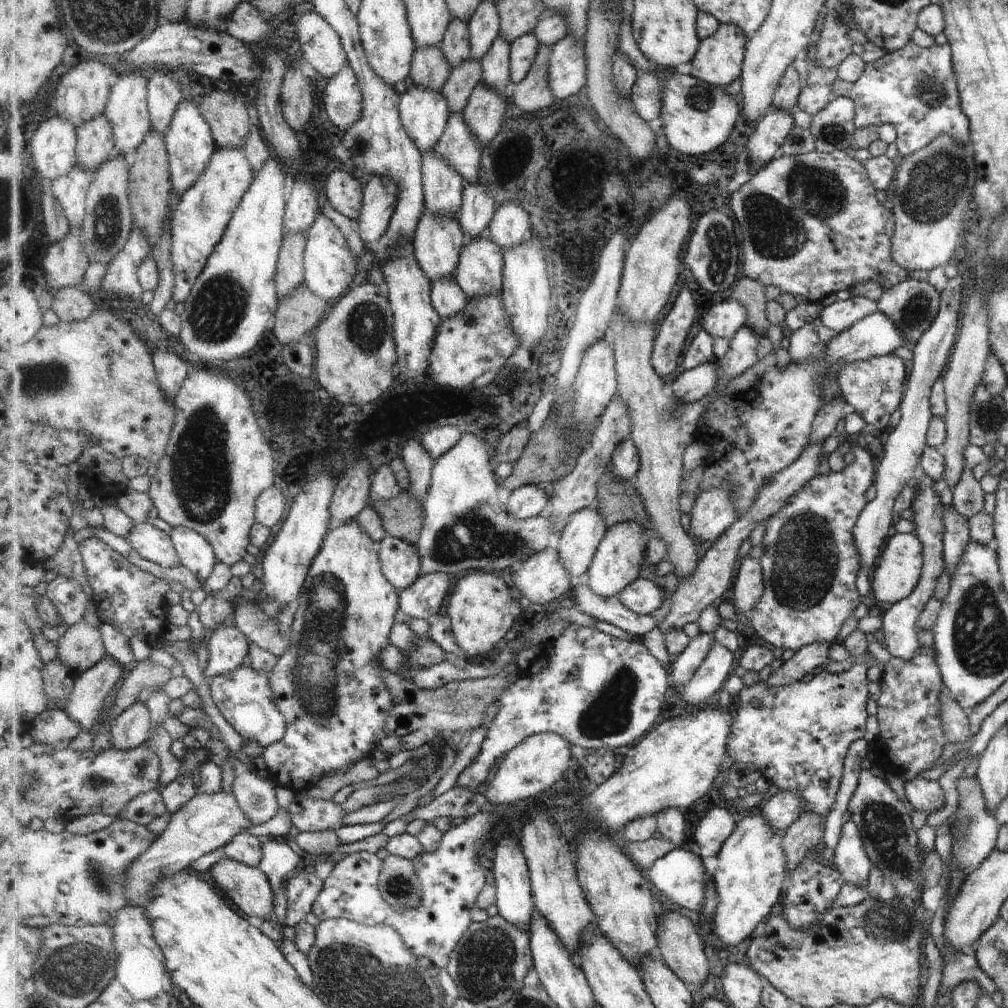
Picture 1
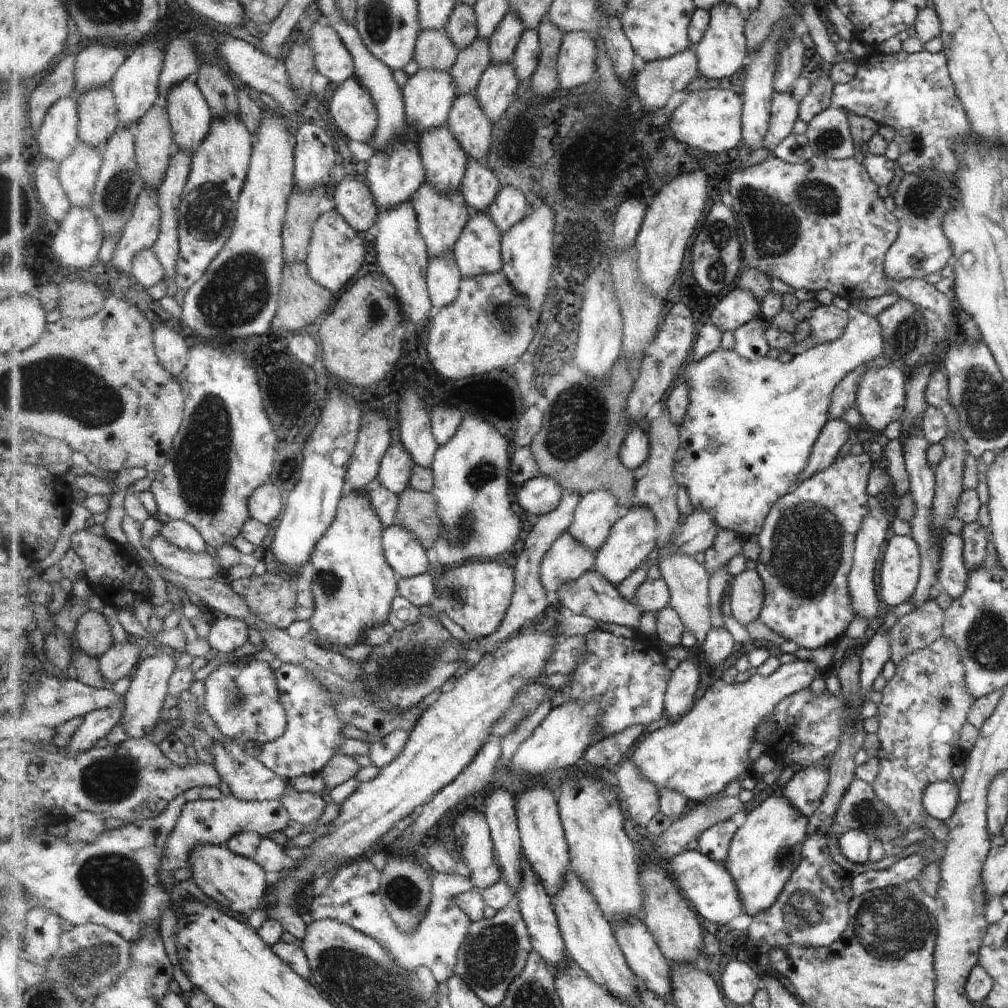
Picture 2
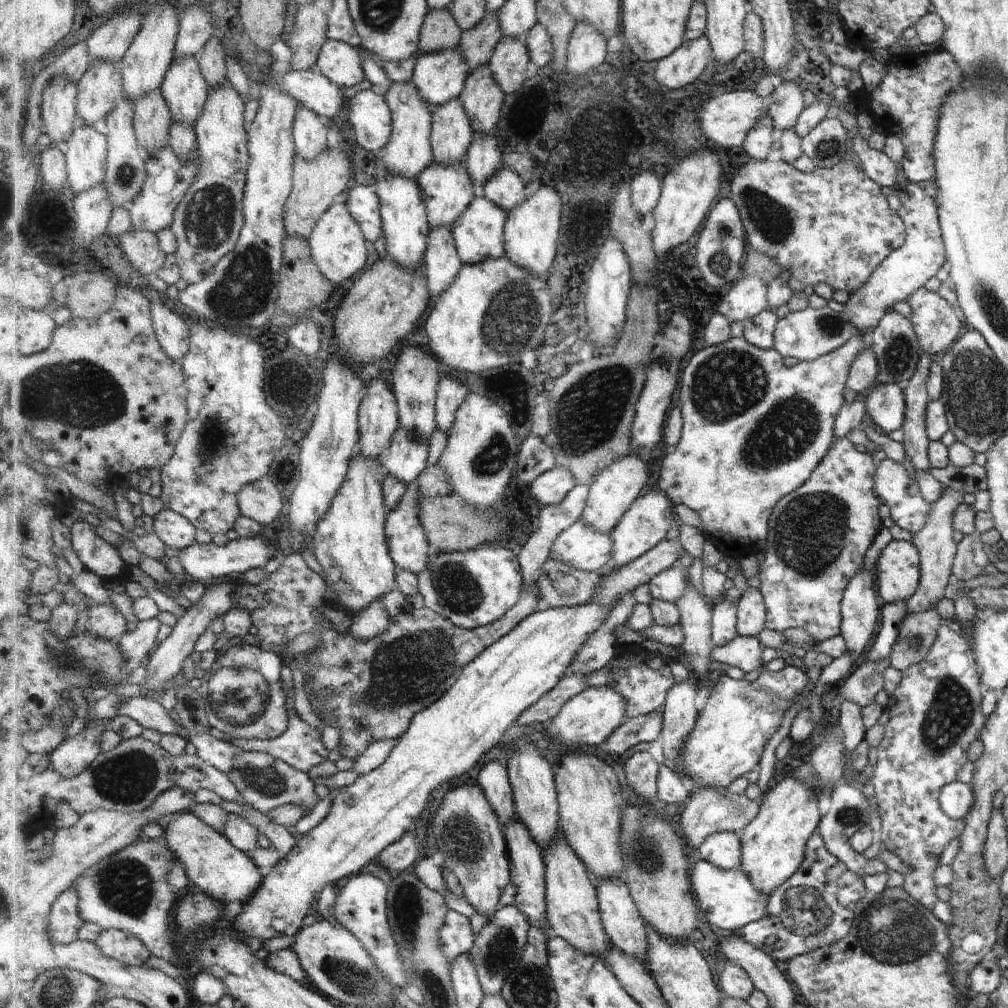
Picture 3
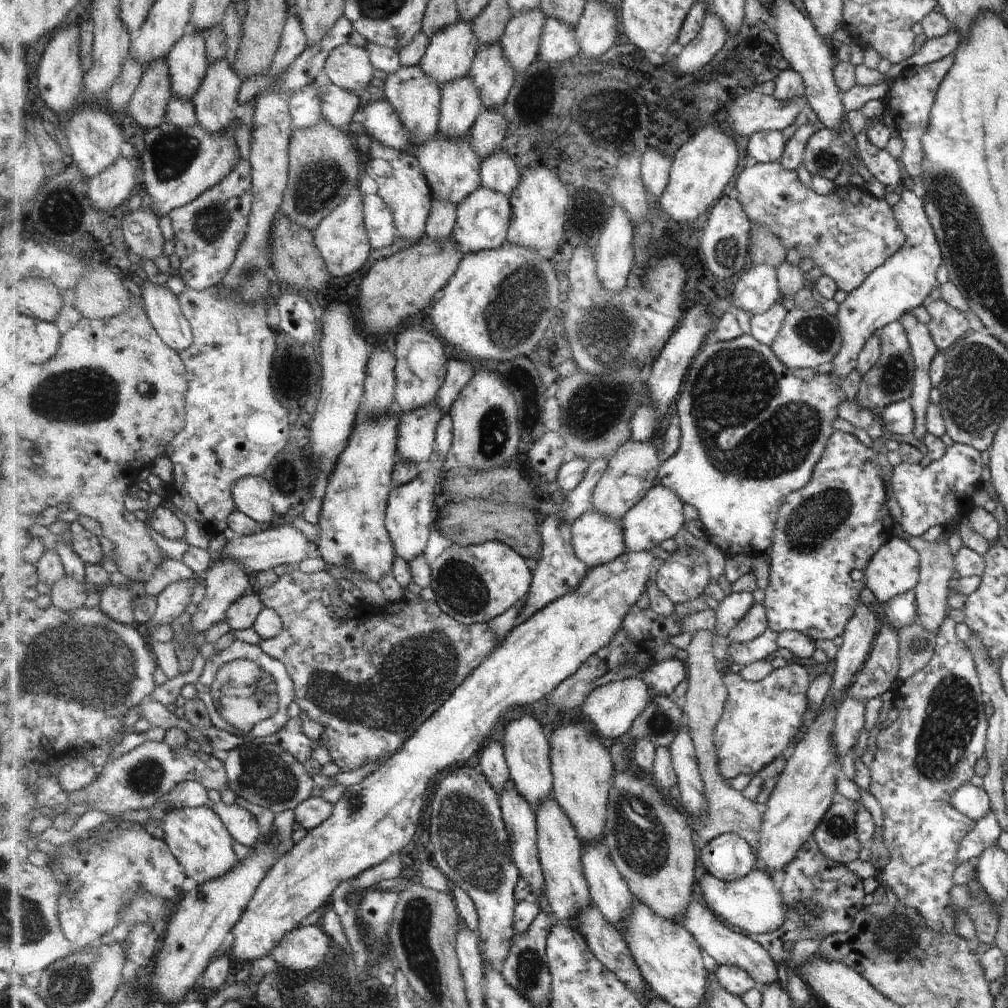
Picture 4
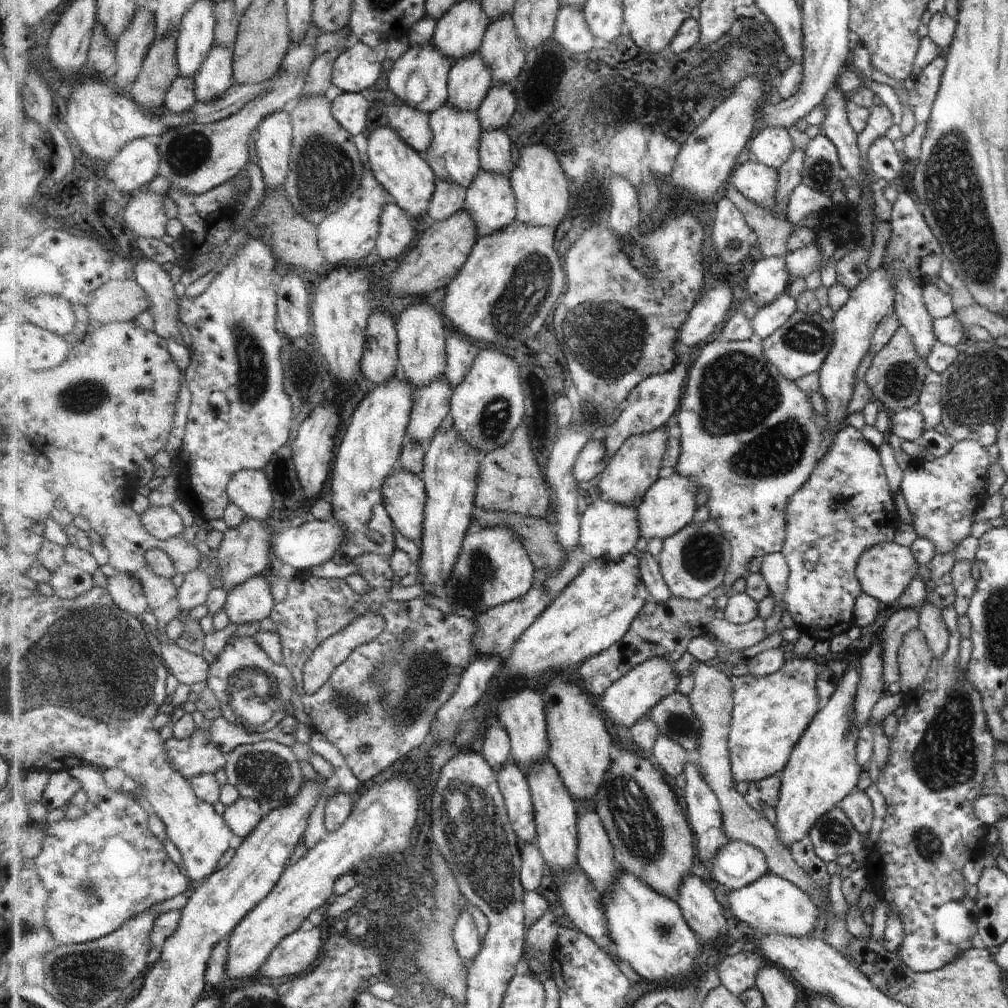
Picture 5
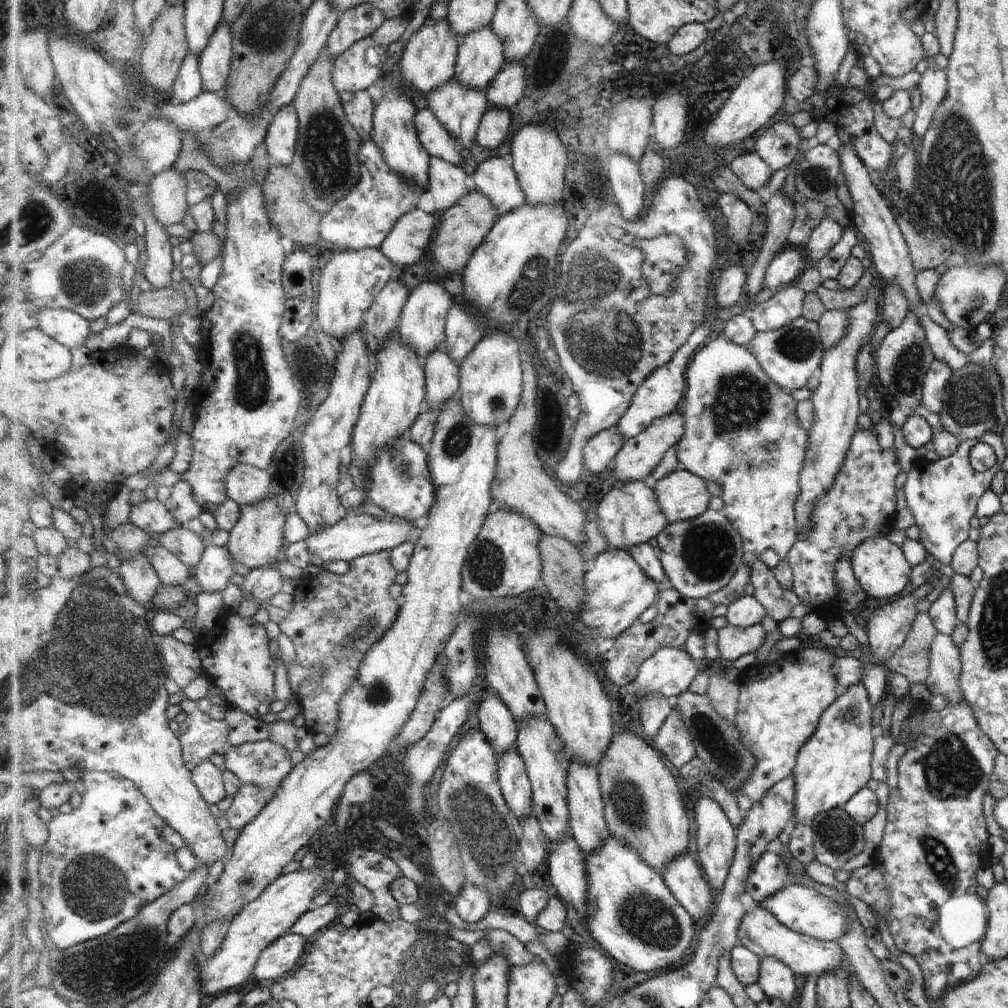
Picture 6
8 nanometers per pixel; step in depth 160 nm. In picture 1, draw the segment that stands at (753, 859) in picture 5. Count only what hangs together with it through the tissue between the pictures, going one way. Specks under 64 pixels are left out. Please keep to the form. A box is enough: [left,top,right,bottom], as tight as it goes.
[694,807,736,857]

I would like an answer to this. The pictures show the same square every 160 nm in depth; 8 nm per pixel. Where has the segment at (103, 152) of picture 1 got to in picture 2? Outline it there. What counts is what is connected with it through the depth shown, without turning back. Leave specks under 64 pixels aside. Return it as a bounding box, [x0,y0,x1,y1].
[78,86,121,149]

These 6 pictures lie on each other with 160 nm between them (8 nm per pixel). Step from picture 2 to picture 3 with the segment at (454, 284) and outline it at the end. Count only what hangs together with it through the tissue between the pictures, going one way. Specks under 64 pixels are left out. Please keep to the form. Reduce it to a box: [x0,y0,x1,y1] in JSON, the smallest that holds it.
[425,226,462,299]

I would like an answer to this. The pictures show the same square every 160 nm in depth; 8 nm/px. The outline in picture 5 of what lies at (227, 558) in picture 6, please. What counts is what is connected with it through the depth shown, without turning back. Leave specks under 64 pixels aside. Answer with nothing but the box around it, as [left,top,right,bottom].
[178,566,215,611]

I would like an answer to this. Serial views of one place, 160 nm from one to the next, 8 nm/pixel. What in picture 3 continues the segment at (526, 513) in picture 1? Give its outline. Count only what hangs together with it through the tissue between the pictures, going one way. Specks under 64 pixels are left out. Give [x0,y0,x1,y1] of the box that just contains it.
[529,467,576,508]

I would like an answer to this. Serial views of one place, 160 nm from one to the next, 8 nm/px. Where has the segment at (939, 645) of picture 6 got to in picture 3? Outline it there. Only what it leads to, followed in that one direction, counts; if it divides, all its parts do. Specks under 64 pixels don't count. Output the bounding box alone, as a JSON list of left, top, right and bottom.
[905,487,962,613]

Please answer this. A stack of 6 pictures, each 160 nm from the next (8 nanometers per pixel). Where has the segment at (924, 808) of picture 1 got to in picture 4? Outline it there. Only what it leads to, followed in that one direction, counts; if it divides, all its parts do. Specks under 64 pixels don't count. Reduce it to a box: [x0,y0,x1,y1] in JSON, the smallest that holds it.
[949,783,990,820]

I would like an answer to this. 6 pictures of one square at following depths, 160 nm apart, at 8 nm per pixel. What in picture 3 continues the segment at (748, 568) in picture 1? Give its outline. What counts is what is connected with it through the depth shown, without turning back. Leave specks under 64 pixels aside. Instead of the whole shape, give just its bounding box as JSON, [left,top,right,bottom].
[738,588,766,637]

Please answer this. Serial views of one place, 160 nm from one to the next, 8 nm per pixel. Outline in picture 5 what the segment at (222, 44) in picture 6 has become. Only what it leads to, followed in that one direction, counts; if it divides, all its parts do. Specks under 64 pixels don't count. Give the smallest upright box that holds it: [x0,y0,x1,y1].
[194,45,236,103]

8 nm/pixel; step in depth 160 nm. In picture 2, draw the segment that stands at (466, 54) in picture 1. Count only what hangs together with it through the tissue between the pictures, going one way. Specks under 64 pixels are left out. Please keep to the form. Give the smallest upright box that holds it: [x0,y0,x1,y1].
[445,2,480,50]

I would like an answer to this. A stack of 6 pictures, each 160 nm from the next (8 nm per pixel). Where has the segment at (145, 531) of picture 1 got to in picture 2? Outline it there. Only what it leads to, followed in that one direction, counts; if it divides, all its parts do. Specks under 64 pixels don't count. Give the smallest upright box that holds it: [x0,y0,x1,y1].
[146,535,222,579]

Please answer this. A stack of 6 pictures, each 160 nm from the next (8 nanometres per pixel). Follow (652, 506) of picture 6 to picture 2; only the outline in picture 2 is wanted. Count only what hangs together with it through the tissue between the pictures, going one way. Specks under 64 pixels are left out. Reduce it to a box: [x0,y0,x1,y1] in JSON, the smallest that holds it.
[541,532,596,597]

